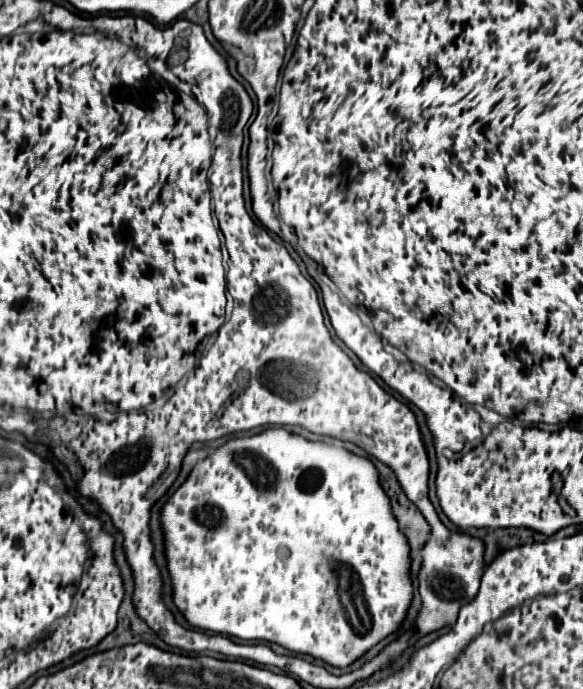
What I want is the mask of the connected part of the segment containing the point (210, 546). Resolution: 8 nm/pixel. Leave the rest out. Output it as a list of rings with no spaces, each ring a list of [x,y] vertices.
[[[270,427],[250,437],[234,437],[214,449],[208,457],[200,459],[186,481],[166,499],[160,509],[160,529],[164,535],[166,569],[172,583],[172,601],[186,621],[198,629],[236,635],[246,641],[268,641],[288,651],[310,655],[332,667],[348,667],[376,643],[396,633],[408,615],[414,599],[412,575],[410,575],[410,545],[406,535],[400,531],[396,517],[392,515],[390,499],[378,481],[378,469],[368,457],[358,457],[344,447],[330,445],[324,441],[310,441],[302,435],[288,433],[282,427]]]

